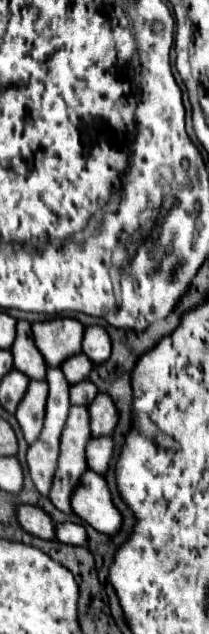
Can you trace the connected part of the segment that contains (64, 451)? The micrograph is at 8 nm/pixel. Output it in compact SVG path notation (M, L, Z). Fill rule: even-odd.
M72 406L68 412L66 426L60 436L60 458L56 466L56 478L52 482L52 494L48 494L54 508L70 514L70 494L78 484L80 476L88 470L84 458L84 446L90 440L88 408Z

